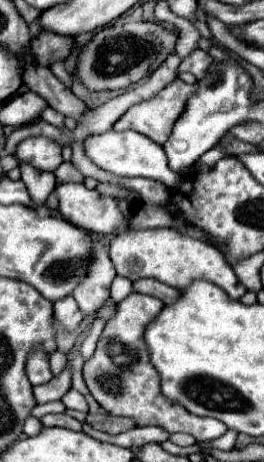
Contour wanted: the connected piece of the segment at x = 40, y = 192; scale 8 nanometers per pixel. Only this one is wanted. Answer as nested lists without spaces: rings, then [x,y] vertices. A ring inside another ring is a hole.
[[[21,165],[21,181],[25,183],[31,201],[37,207],[43,207],[47,197],[55,187],[55,175],[45,171],[35,171],[31,165]]]

